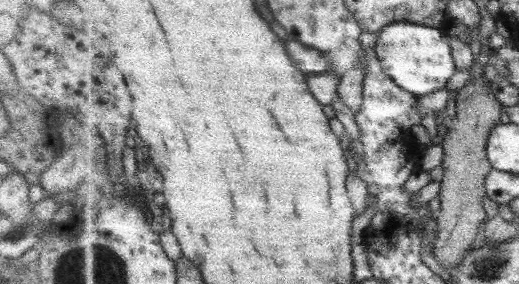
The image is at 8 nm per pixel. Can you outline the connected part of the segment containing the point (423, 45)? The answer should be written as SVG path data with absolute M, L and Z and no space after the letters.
M401 21L382 28L377 36L372 49L376 62L381 64L383 70L402 89L408 90L408 93L416 97L434 94L444 89L450 77L456 73L451 36L445 30Z

